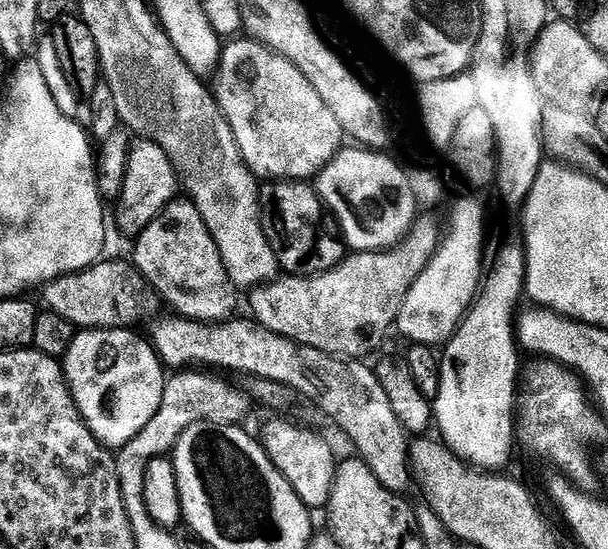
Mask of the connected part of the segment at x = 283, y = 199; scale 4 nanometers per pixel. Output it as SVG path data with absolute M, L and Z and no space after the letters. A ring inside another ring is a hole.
M284 178L273 184L276 185L272 188L272 220L270 216L270 228L274 236L274 231L276 231L277 237L275 236L275 239L281 245L284 243L288 247L285 252L283 249L279 253L283 271L288 274L295 273L297 269L307 270L308 272L325 272L342 263L345 256L349 255L350 247L348 248L347 242L340 237L340 228L336 225L335 218L324 209L324 200L320 197L319 190L312 185L312 182L305 182L300 178Z

